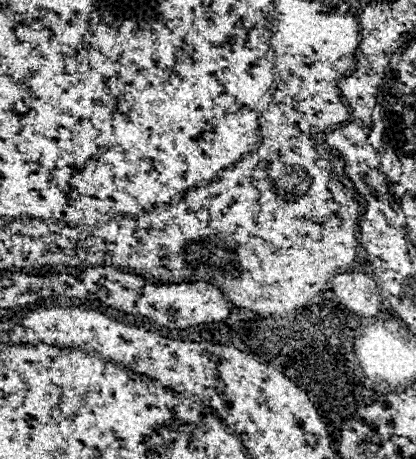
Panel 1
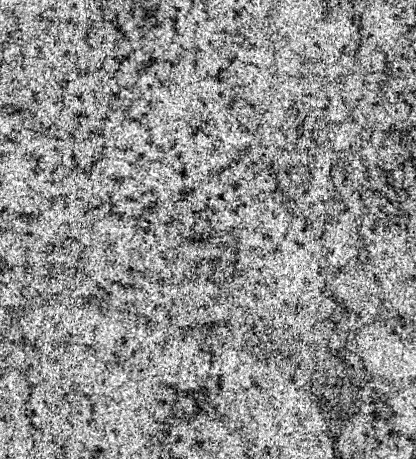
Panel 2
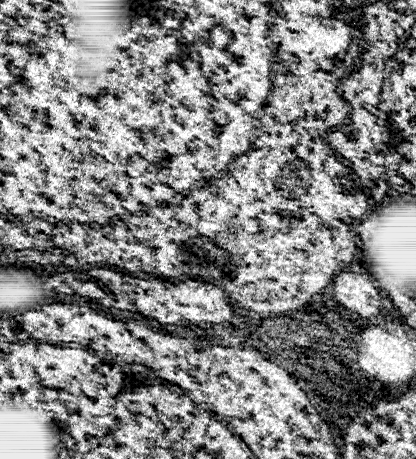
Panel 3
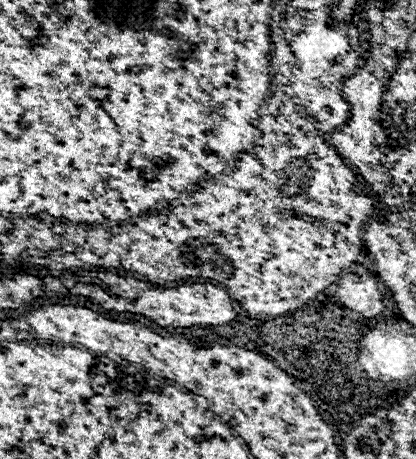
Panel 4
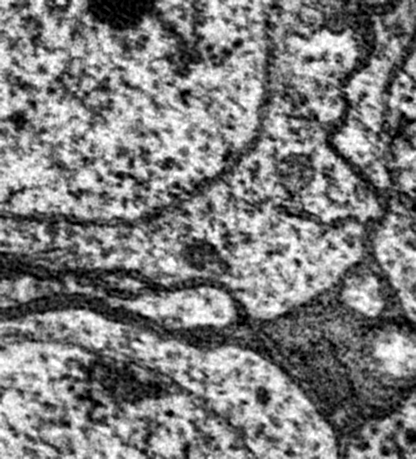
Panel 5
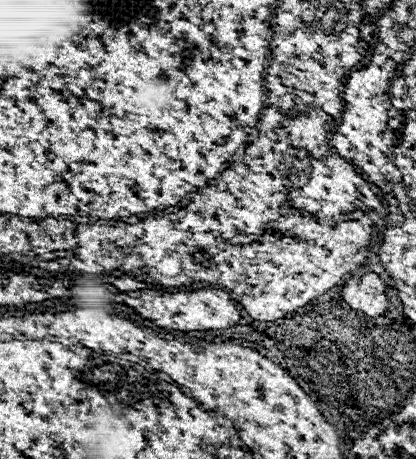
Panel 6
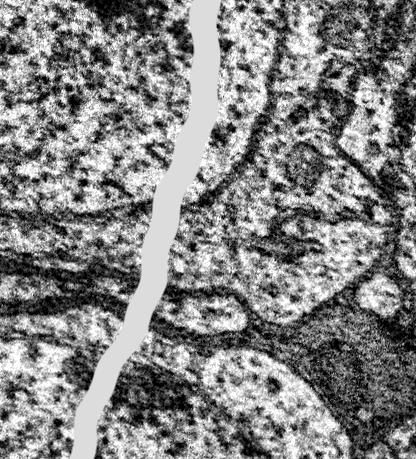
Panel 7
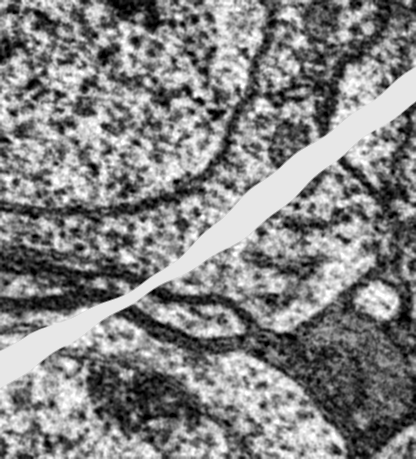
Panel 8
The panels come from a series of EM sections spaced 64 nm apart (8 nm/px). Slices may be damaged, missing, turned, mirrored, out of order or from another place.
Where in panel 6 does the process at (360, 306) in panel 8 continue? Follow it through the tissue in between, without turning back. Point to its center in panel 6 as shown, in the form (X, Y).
(367, 294)

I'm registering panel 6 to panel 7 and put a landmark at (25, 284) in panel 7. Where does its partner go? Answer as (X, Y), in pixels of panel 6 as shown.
(35, 286)

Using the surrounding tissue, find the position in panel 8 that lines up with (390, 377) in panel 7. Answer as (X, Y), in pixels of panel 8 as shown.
(385, 384)

